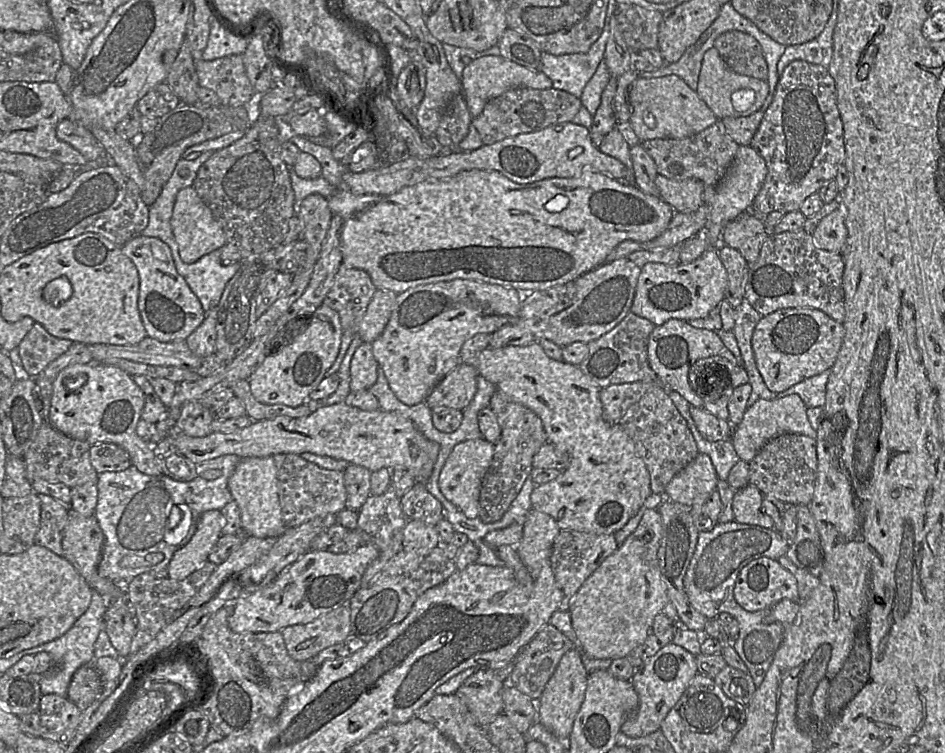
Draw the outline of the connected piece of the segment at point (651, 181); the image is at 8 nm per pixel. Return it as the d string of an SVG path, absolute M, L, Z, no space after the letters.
M641 144L630 148L630 156L634 185L647 194L659 197L659 189L655 184L658 171L653 158L643 149Z

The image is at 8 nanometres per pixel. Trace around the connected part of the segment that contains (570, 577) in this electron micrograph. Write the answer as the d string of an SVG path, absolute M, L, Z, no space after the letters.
M563 529L553 542L550 564L553 568L557 585L565 596L565 602L577 593L586 579L602 564L602 562L619 547L612 534L592 534L576 530Z

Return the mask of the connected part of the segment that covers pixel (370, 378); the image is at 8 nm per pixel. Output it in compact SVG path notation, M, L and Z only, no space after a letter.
M371 342L363 343L355 350L349 369L350 392L368 390L375 383L379 366L373 356Z

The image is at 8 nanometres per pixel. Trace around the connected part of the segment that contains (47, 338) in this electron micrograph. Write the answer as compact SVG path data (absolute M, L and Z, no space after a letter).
M35 323L16 350L9 353L24 376L36 377L59 356L64 354L73 342L57 338L39 323Z

